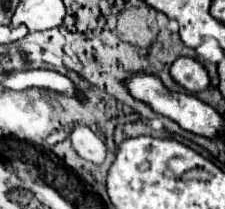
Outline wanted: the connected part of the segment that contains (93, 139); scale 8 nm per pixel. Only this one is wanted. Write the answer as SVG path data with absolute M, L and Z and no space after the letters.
M79 126L71 132L71 142L73 142L73 148L75 152L93 162L93 164L103 164L105 156L107 156L107 148L103 144L103 140L93 132L89 130L87 126Z

